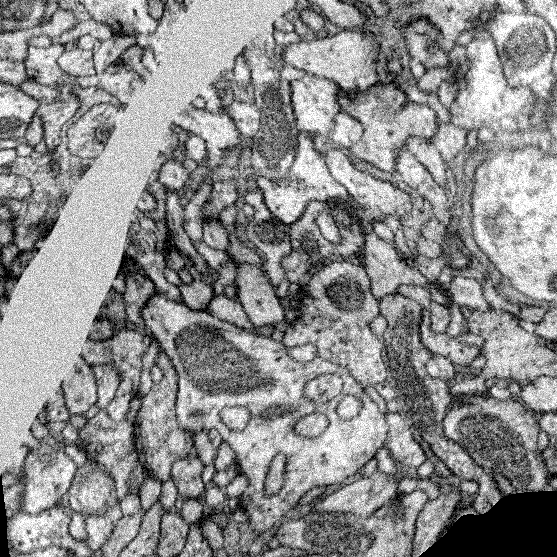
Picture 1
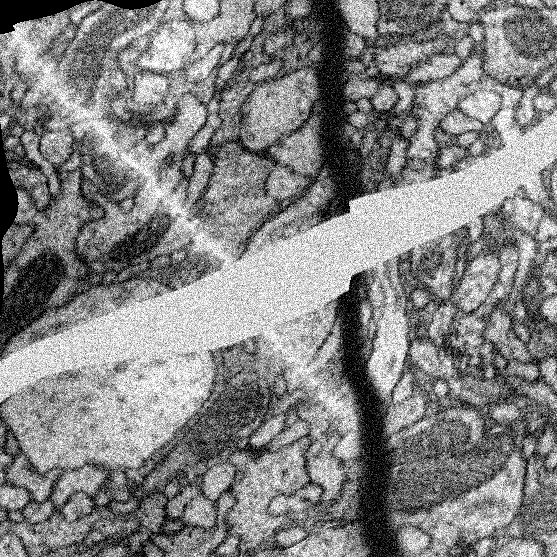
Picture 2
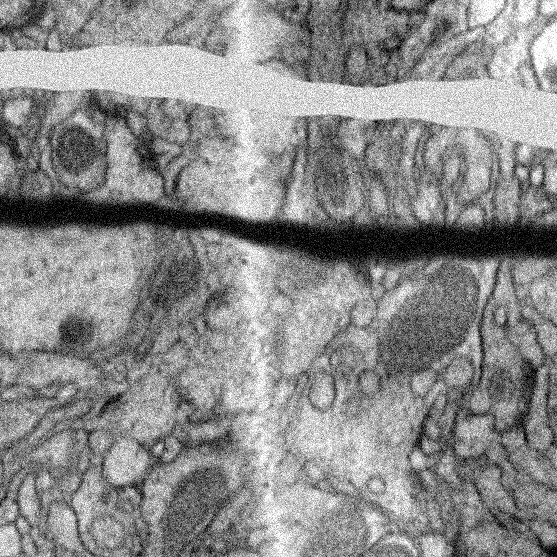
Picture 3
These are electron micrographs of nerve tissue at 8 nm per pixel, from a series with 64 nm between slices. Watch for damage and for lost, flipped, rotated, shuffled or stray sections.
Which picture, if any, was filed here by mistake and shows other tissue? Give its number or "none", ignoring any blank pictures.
none

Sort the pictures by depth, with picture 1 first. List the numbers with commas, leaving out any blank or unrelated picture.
1, 3, 2

